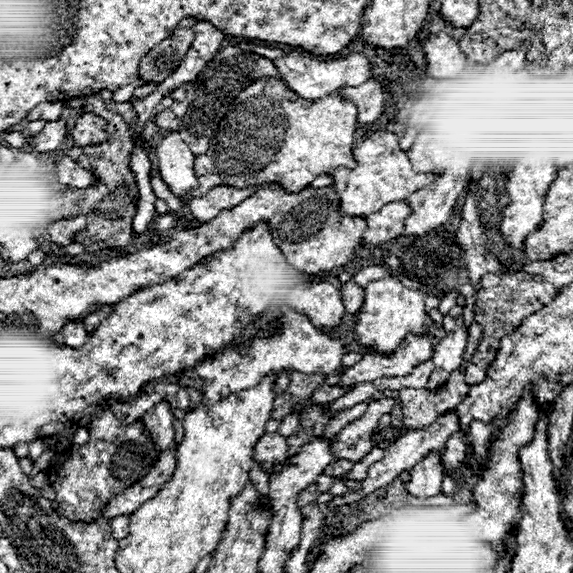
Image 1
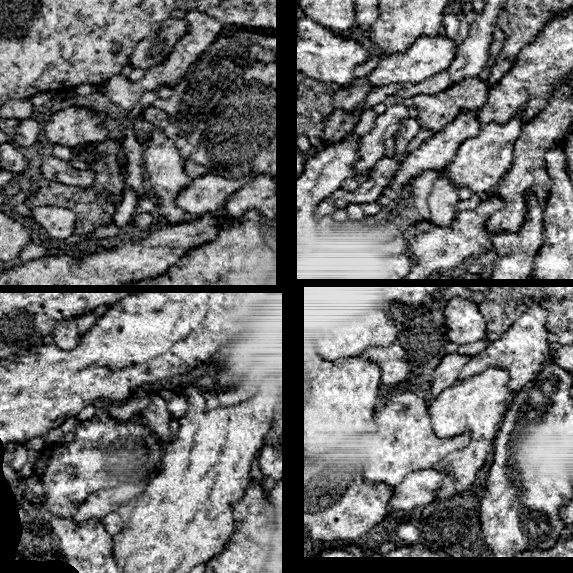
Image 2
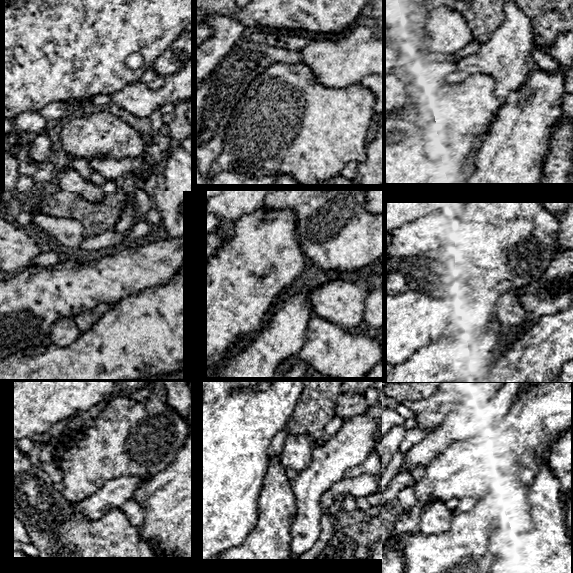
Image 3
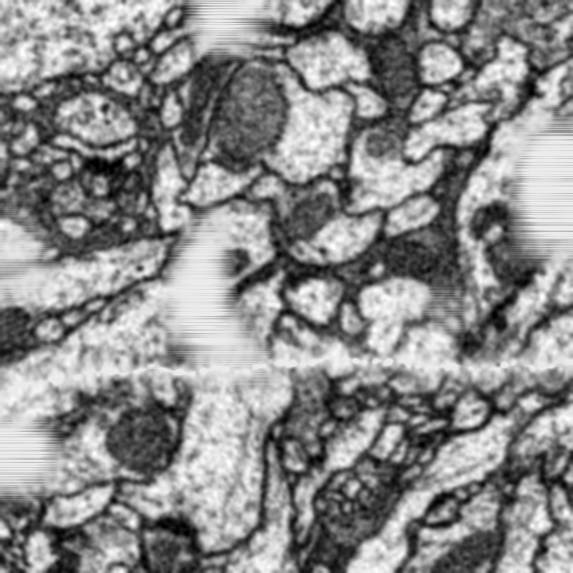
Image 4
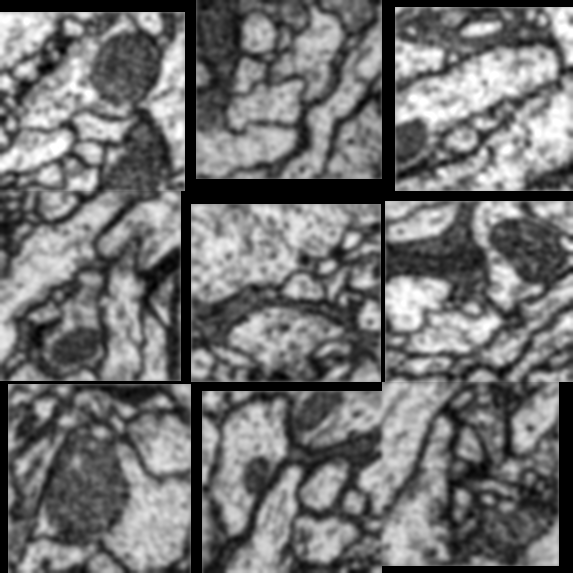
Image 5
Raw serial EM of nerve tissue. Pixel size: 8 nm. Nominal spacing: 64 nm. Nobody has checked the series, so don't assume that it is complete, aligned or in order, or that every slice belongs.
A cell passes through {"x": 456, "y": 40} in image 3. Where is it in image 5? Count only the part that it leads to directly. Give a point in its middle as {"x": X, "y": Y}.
{"x": 258, "y": 35}

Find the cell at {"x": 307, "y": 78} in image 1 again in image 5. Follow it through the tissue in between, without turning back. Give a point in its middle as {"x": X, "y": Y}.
{"x": 166, "y": 445}

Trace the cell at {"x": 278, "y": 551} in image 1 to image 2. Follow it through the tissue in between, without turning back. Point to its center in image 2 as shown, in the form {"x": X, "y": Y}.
{"x": 323, "y": 174}

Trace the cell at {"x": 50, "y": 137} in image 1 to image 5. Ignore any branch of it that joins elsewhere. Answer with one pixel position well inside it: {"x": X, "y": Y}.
{"x": 200, "y": 364}

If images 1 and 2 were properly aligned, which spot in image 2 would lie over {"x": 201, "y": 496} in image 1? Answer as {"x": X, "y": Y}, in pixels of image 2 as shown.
{"x": 202, "y": 497}

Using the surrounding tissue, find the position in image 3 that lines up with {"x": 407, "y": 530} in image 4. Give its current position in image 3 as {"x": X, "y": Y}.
{"x": 401, "y": 545}

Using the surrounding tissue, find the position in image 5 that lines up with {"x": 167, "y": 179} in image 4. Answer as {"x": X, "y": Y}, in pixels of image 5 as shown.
{"x": 365, "y": 375}

